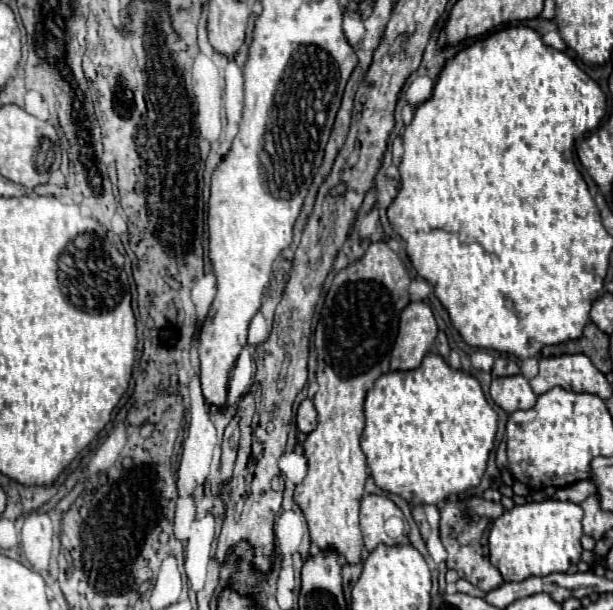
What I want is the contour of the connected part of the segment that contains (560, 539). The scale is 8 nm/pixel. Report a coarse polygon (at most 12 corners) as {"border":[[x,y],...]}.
{"border":[[547,499],[505,511],[489,557],[505,583],[581,559],[583,509]]}

